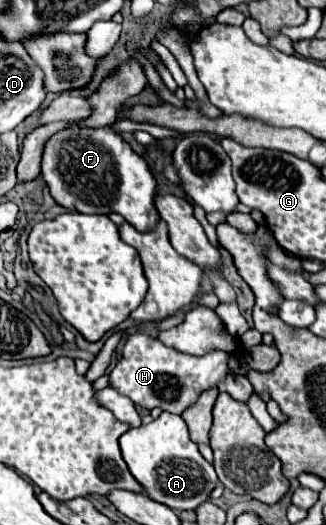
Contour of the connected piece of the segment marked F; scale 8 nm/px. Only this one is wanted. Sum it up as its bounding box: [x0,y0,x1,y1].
[41,128,159,230]

